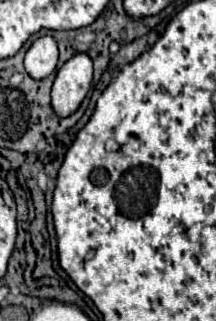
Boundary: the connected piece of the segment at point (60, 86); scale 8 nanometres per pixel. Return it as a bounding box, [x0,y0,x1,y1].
[51,52,93,116]

